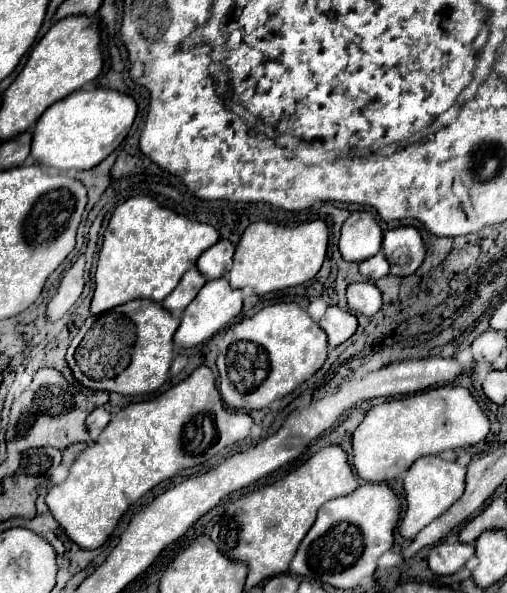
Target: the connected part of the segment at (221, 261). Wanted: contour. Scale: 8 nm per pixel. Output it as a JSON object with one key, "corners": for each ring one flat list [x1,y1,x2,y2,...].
{"corners":[[220,240,216,242,212,248,208,248,196,262,196,268,200,270,200,274,208,280,212,278,222,278,232,264,232,254,234,254,234,246,228,240]]}

